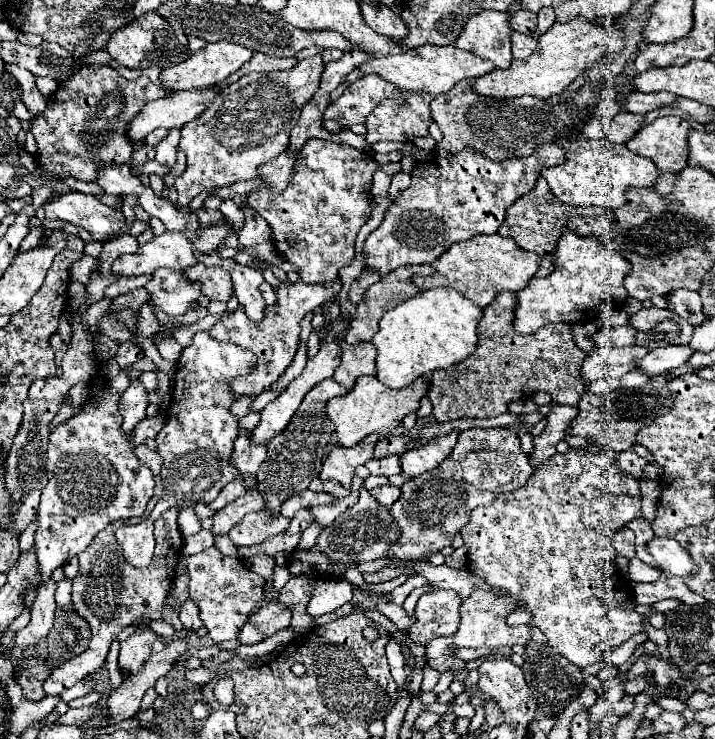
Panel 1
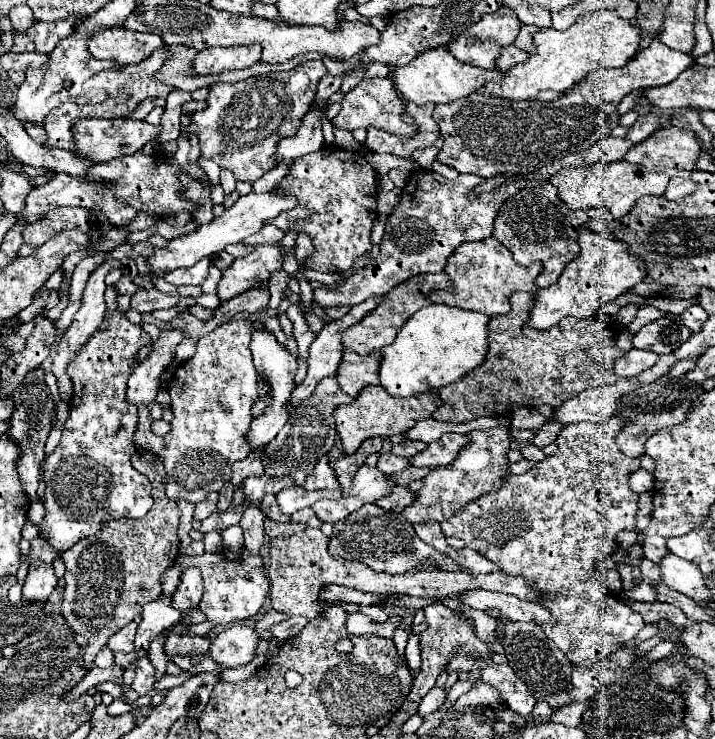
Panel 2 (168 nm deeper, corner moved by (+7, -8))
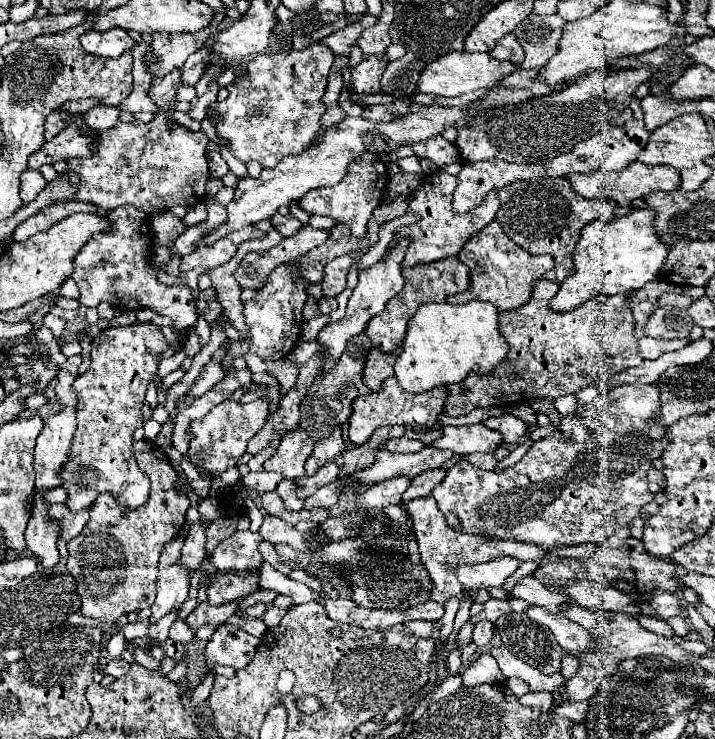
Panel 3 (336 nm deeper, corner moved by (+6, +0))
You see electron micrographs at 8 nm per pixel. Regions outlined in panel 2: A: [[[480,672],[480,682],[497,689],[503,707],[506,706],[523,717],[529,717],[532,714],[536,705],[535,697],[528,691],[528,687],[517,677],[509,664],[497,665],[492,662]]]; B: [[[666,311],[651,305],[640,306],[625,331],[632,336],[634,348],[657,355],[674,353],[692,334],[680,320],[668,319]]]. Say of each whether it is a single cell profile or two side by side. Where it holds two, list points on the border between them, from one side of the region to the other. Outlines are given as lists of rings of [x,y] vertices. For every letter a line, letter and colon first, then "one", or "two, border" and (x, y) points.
A: one
B: two, border (665, 316), (647, 322), (633, 337)

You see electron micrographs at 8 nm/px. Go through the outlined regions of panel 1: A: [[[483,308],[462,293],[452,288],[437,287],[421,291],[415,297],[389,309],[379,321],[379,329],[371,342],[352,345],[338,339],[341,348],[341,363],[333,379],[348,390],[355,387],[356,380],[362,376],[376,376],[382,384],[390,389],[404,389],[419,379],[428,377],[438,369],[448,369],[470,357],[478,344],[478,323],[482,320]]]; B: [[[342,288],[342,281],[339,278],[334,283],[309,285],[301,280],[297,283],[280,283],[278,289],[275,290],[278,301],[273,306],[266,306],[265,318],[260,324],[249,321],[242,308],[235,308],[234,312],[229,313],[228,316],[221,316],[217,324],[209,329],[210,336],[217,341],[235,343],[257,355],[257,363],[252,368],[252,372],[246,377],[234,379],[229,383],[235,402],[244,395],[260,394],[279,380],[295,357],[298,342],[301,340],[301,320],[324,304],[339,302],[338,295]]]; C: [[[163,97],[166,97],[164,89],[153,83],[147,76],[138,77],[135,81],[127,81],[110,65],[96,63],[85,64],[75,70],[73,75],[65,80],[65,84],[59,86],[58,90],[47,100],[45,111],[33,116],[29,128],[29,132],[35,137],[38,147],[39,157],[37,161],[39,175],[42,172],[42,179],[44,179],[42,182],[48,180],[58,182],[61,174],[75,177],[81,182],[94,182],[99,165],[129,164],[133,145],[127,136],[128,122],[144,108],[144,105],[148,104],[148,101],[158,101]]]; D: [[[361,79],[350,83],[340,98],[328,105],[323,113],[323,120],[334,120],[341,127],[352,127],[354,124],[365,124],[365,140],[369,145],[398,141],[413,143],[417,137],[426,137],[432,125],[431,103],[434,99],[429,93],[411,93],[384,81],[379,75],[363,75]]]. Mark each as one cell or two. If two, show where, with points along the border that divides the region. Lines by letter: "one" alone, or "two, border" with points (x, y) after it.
A: two, border (372, 342), (376, 349), (375, 375)
B: one
C: one
D: two, border (404, 92), (404, 99), (402, 101), (384, 98), (364, 119), (365, 123)

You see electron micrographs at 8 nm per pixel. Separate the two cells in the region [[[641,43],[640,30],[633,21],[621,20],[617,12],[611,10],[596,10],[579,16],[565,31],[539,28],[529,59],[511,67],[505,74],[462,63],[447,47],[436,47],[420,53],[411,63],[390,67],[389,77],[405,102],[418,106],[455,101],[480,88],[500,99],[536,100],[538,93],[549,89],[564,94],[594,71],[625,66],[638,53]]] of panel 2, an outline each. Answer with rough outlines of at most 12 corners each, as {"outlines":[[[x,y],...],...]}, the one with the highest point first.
{"outlines":[[[617,12],[579,16],[565,31],[539,28],[534,52],[484,83],[500,99],[564,94],[640,50]],[[436,47],[390,67],[406,103],[467,97],[504,74]]]}

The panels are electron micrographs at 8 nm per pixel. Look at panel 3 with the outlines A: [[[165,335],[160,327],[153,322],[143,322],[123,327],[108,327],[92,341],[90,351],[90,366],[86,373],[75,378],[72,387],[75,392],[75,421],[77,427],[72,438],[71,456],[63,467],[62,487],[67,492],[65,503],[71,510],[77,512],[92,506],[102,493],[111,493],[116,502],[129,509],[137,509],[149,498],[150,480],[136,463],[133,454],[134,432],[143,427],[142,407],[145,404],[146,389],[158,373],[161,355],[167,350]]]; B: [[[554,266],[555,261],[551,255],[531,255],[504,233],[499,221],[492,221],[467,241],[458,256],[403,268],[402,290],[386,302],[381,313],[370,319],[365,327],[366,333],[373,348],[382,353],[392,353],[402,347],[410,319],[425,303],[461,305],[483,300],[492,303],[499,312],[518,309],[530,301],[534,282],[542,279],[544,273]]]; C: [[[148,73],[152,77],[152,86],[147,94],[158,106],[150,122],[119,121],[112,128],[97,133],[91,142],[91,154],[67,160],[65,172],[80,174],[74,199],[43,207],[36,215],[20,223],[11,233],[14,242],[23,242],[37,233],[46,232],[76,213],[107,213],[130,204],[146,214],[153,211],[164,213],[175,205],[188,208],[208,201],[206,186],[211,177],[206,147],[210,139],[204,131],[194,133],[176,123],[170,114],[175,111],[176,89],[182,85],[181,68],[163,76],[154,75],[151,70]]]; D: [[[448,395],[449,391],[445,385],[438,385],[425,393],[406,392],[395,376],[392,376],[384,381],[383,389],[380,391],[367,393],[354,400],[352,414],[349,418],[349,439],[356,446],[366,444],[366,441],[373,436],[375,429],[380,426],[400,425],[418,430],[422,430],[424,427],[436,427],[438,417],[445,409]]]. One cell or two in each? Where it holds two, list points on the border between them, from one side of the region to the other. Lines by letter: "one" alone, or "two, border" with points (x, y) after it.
A: one
B: two, border (457, 256), (469, 270), (469, 287), (461, 293), (450, 294), (446, 298), (447, 301)
C: two, border (73, 200), (92, 202), (99, 210)
D: one

